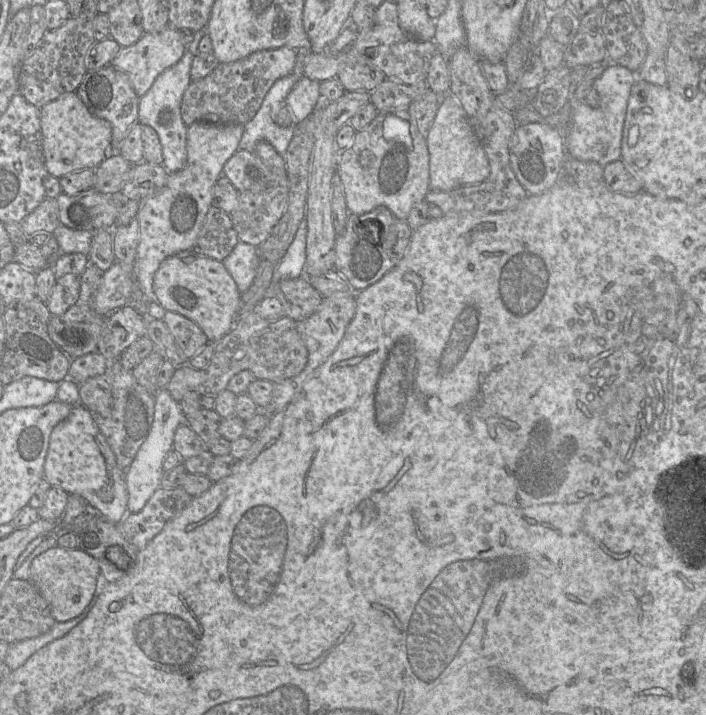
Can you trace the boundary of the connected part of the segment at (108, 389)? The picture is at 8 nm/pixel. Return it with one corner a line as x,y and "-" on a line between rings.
105,376
92,377
79,384
80,404
96,416
110,415
112,386

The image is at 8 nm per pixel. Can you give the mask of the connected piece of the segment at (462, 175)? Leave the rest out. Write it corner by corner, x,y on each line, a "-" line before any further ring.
450,93
440,104
427,136
430,156
430,187
451,191
461,186
479,184
490,174
487,154
468,120
459,98

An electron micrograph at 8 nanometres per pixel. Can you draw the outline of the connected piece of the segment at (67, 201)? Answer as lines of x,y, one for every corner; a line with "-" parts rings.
94,187
75,195
61,193
57,198
62,225
75,230
113,229
121,206
128,200
121,191
102,193

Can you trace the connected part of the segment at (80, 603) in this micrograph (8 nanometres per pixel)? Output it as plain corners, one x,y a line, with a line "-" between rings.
58,546
37,556
30,565
29,580
49,605
56,622
66,622
79,616
92,600
100,574
98,561
82,550

